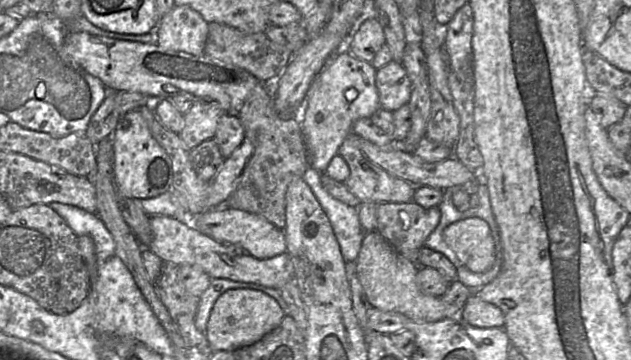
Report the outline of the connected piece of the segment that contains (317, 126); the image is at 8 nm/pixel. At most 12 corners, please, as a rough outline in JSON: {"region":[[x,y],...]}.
{"region":[[340,51],[302,111],[309,165],[325,173],[381,107],[370,62]]}

